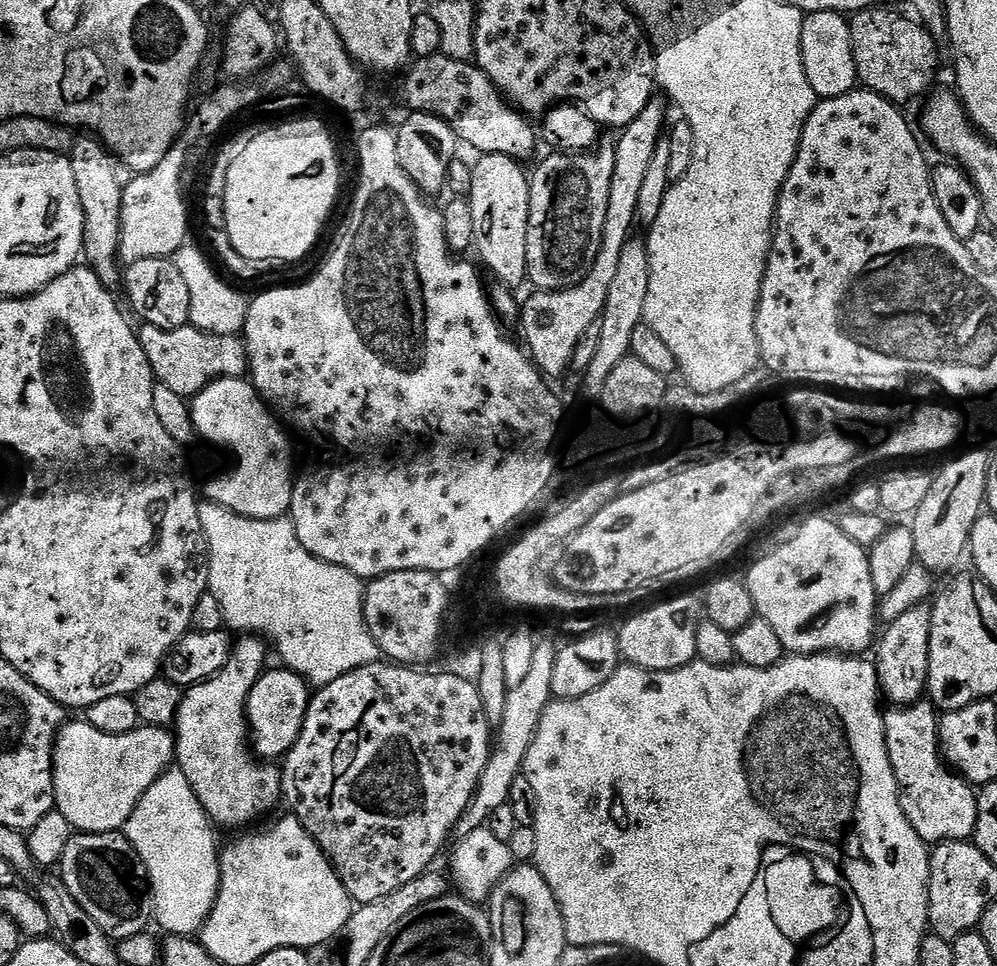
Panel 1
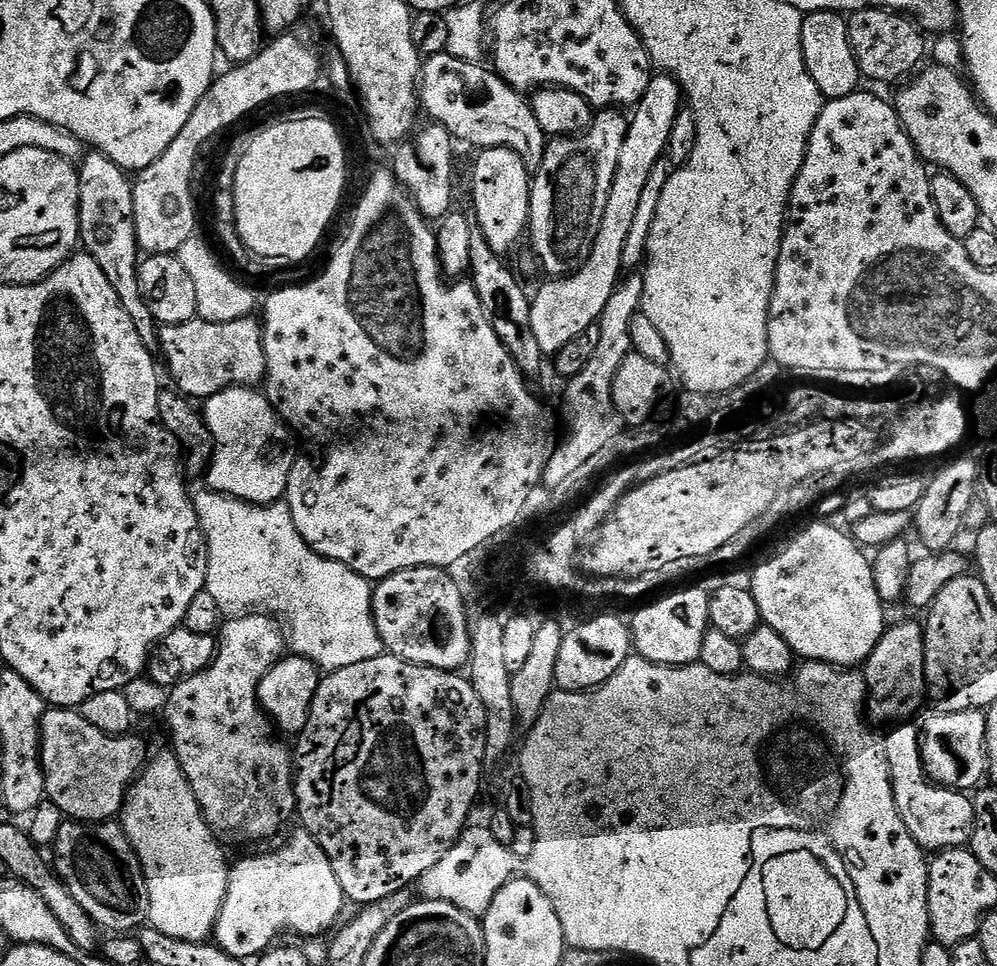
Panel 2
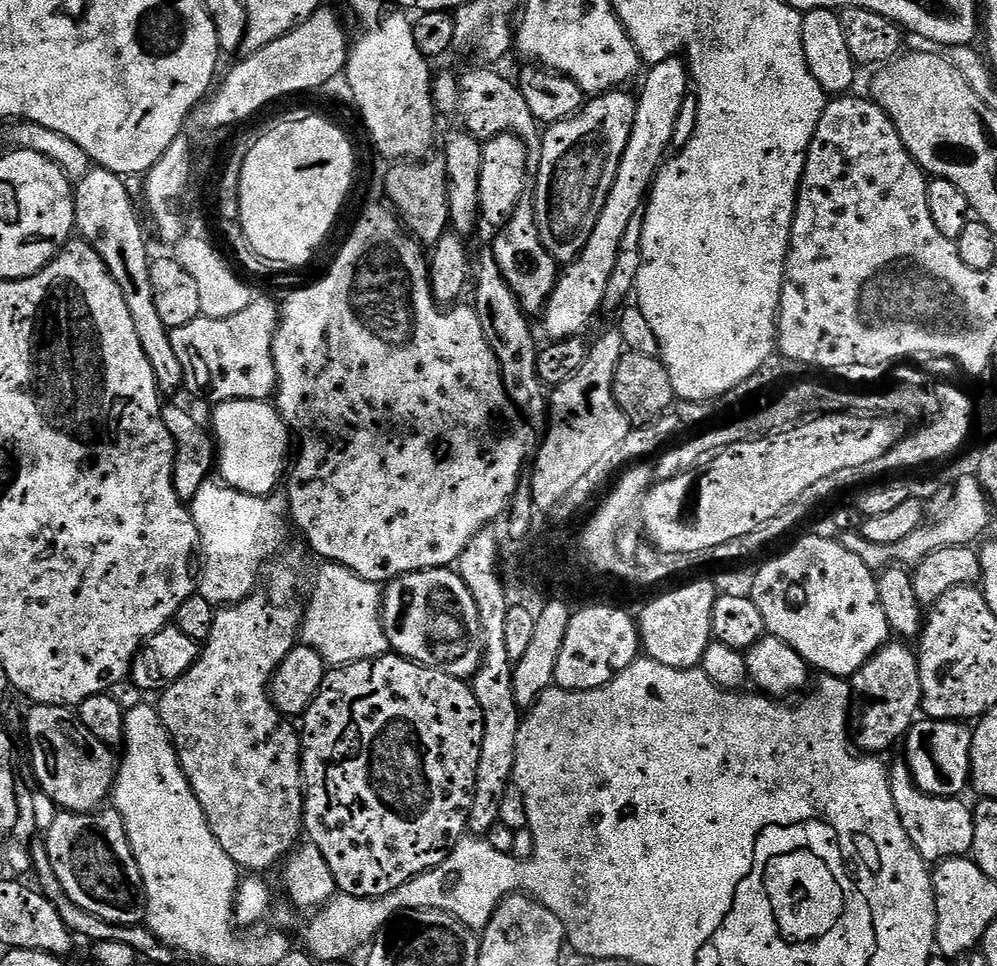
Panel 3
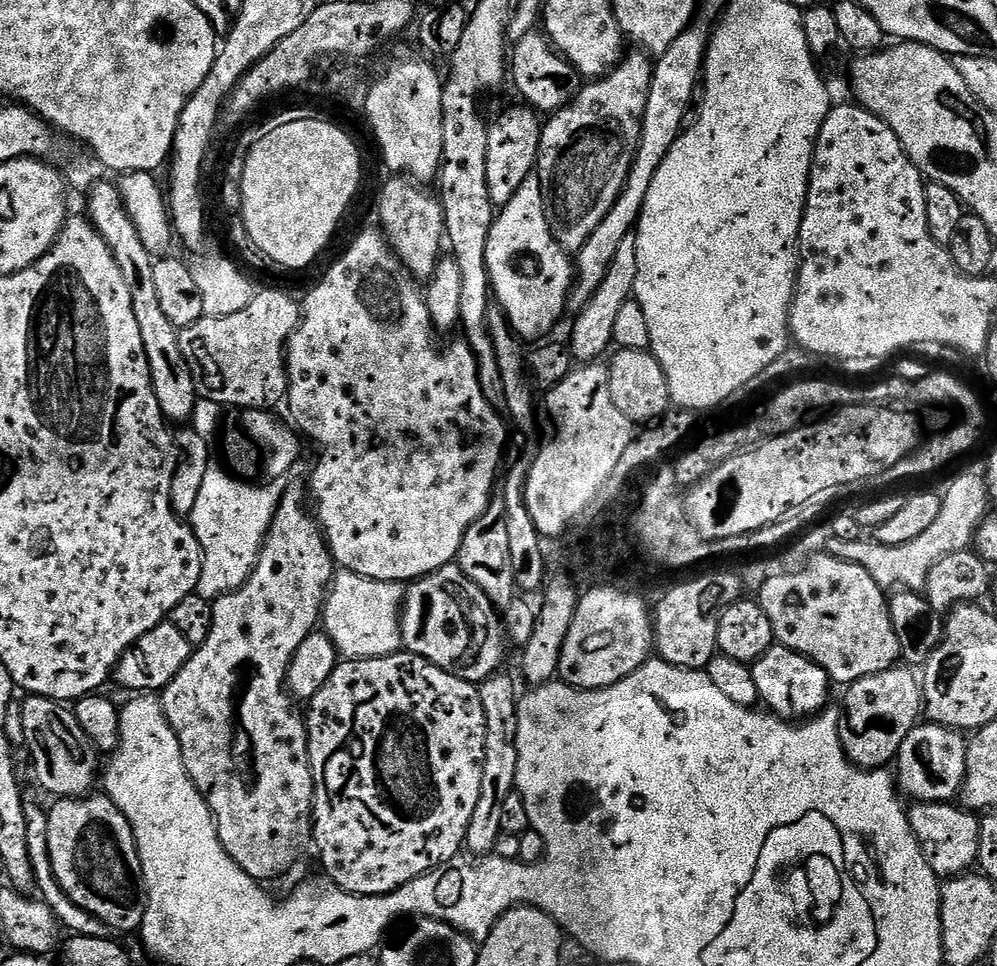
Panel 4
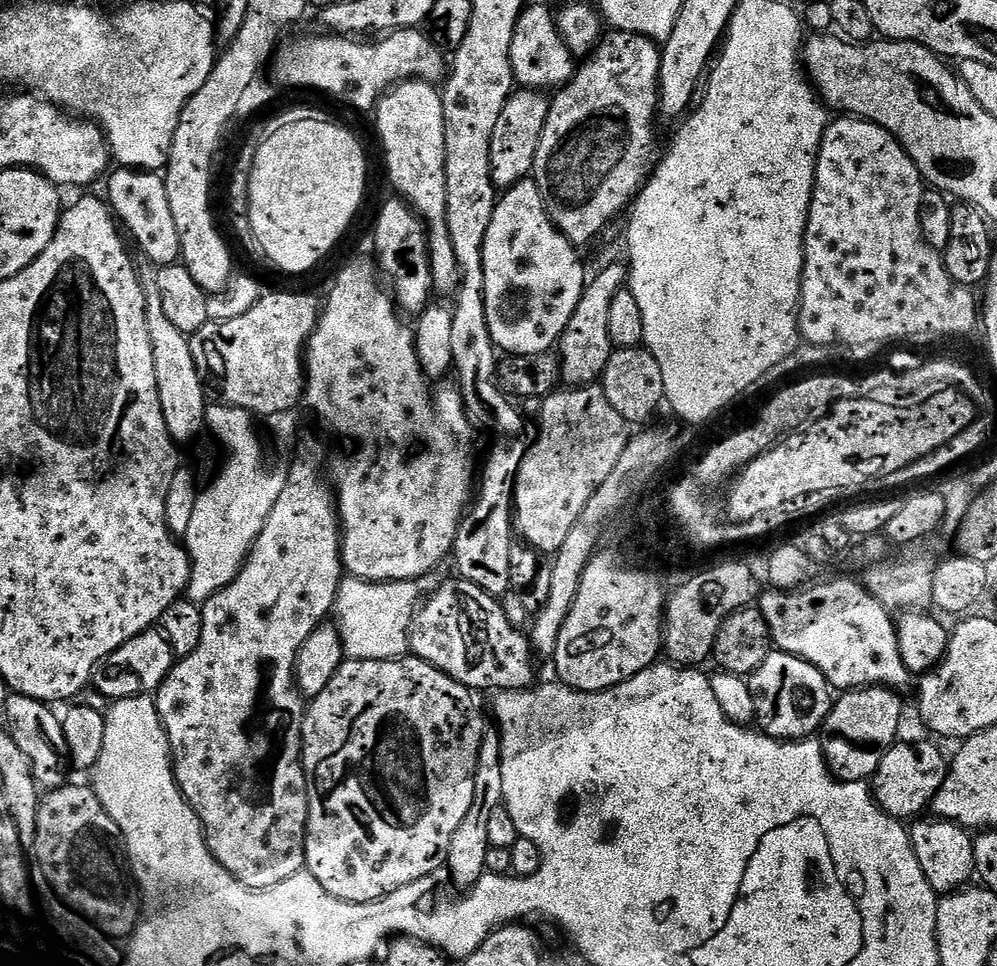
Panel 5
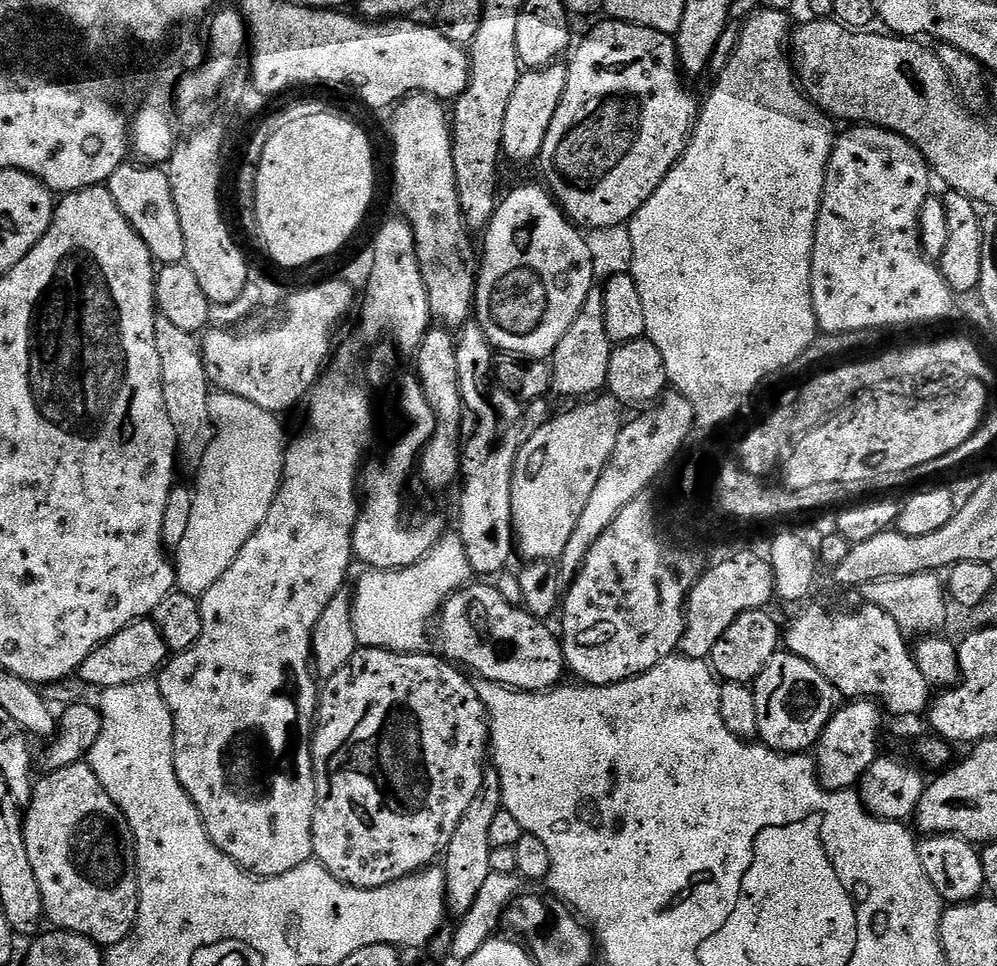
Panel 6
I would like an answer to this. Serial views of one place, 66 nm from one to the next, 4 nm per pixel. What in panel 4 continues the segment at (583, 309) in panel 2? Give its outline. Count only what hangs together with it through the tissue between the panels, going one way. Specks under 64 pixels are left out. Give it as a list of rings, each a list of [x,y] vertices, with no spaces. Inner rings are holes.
[[[689,26],[684,32],[678,34],[678,38],[674,38],[674,42],[670,42],[670,50],[659,53],[652,70],[650,94],[646,98],[640,145],[636,148],[636,157],[630,174],[614,206],[610,206],[606,218],[598,222],[598,230],[594,230],[594,234],[590,234],[590,238],[586,238],[579,252],[575,253],[575,276],[570,293],[573,305],[583,306],[594,294],[594,290],[602,286],[602,278],[606,278],[606,270],[610,270],[610,262],[618,250],[618,242],[622,242],[626,234],[633,232],[639,222],[640,211],[650,190],[650,182],[654,182],[654,174],[658,174],[658,166],[662,166],[666,154],[670,154],[670,146],[674,146],[674,142],[686,127],[686,121],[689,119],[688,110],[693,107],[694,88],[702,80],[709,39],[709,29]]]

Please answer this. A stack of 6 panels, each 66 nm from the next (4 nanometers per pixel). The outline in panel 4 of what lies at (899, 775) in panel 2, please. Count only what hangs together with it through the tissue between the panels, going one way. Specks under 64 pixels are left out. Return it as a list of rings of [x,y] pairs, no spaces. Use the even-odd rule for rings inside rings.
[[[952,802],[943,804],[913,803],[907,809],[908,821],[914,838],[937,878],[963,876],[968,868],[978,861],[978,838],[980,837],[980,816],[977,813]]]

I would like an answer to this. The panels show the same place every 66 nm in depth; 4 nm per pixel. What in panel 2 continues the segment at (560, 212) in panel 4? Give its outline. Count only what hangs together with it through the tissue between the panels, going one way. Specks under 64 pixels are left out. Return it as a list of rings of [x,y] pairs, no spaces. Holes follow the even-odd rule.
[[[600,110],[593,115],[592,124],[577,136],[558,136],[547,141],[542,166],[531,177],[532,193],[528,211],[527,231],[532,236],[532,248],[540,264],[552,278],[572,276],[590,258],[594,238],[598,238],[598,226],[602,226],[602,214],[606,211],[606,198],[610,198],[610,186],[614,182],[614,170],[618,170],[618,157],[622,142],[626,142],[629,117],[620,110]]]

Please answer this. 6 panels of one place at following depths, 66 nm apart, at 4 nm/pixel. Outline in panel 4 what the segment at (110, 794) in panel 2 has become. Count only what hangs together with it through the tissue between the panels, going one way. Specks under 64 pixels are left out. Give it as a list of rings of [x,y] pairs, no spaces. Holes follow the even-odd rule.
[[[29,695],[20,712],[20,724],[32,754],[34,774],[39,784],[56,798],[78,798],[87,795],[99,775],[98,750],[82,730],[73,709],[61,701]]]

